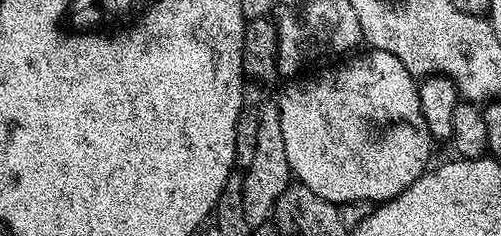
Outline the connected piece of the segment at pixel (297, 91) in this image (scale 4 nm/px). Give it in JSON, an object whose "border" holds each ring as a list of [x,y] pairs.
{"border":[[[367,50],[364,56],[354,56],[346,61],[344,68],[327,68],[316,76],[303,74],[284,83],[287,85],[283,93],[277,97],[281,138],[285,138],[285,154],[289,157],[292,177],[309,186],[313,194],[340,206],[366,200],[378,206],[413,186],[413,182],[428,171],[433,137],[421,114],[416,77],[411,76],[393,54]]]}

